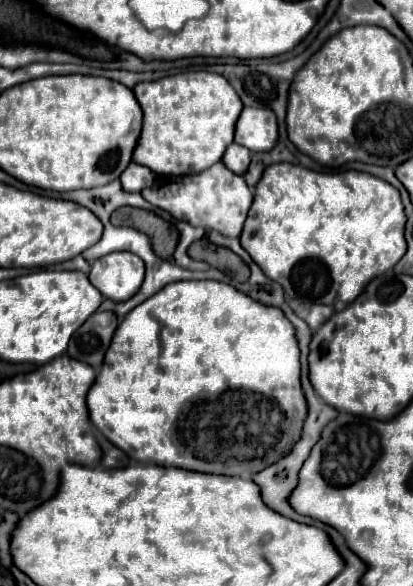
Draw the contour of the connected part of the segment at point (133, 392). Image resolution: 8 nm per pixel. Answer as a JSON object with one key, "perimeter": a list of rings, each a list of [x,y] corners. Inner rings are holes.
{"perimeter":[[[219,281],[169,283],[119,323],[101,373],[87,393],[89,419],[115,447],[135,461],[213,475],[255,475],[287,455],[301,439],[307,401],[301,387],[299,357],[295,327],[279,307],[263,305]],[[175,423],[179,447],[173,445]]]}

